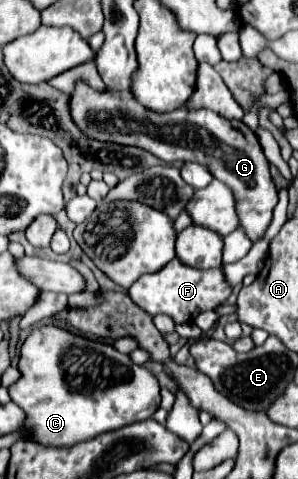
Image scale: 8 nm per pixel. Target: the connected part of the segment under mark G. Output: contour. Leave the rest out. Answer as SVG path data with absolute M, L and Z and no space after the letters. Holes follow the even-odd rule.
M79 83L75 87L75 91L69 95L69 111L71 111L71 119L73 123L79 127L79 131L83 131L87 137L91 139L99 139L99 141L117 141L117 127L115 125L123 125L123 145L135 145L141 149L151 151L155 157L159 157L165 163L173 163L173 161L183 161L183 155L191 155L193 161L205 165L215 179L227 183L233 193L235 193L235 201L237 201L237 215L241 221L241 229L251 235L253 241L261 239L263 233L267 231L271 219L273 219L273 209L277 205L277 189L271 181L271 173L269 173L269 163L263 155L263 149L255 137L255 133L241 121L229 121L223 119L221 115L209 111L209 109L187 109L187 103L183 107L177 107L175 111L169 113L155 113L155 111L147 111L137 99L135 95L131 95L131 91L95 91L83 83ZM175 137L199 137L197 147L181 147L175 145Z

